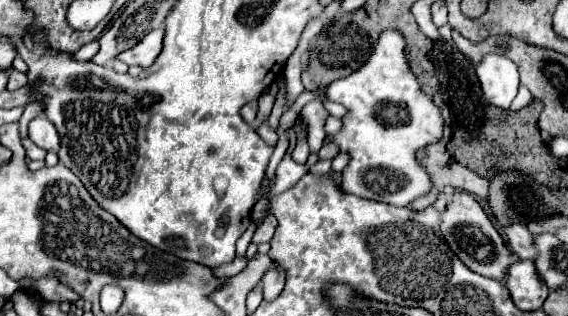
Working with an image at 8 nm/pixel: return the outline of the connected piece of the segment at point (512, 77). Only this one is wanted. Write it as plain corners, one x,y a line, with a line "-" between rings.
491,53
477,65
475,71
485,99
495,107
509,109
519,89
519,73
515,63
503,55

